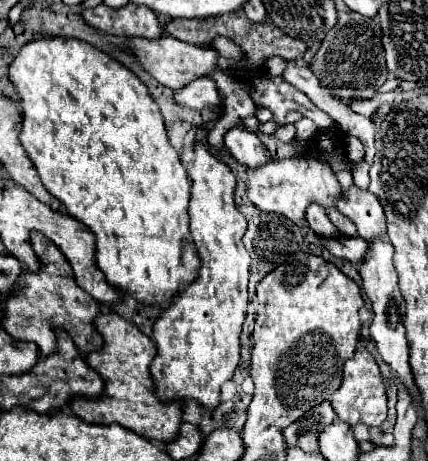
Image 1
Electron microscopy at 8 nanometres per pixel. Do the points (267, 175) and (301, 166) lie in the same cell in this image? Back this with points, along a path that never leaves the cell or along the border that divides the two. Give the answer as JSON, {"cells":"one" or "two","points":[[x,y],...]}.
{"cells":"one","points":[[287,173]]}

